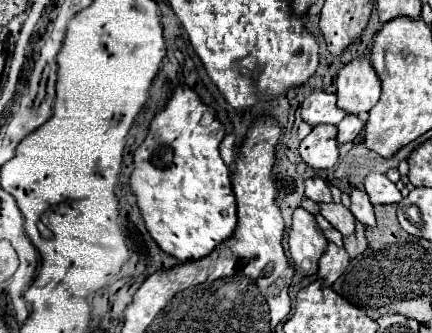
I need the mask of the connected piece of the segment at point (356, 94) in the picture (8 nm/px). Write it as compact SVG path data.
M356 58L348 62L338 74L338 106L346 114L366 114L380 98L380 80L372 70L370 60Z

